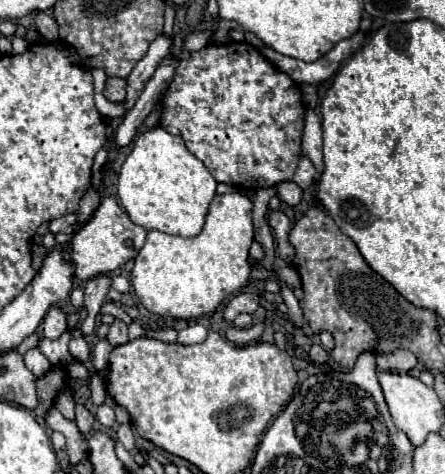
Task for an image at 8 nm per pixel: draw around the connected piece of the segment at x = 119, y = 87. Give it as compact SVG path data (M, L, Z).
M107 78L105 82L105 90L103 90L105 98L109 102L123 102L123 96L125 96L125 80L123 78Z

